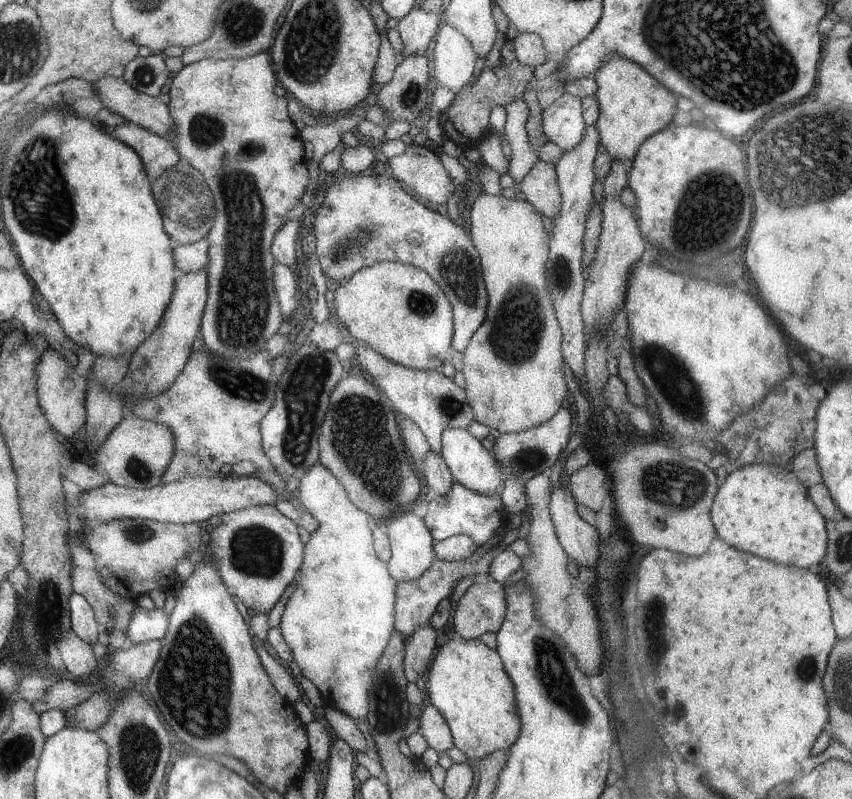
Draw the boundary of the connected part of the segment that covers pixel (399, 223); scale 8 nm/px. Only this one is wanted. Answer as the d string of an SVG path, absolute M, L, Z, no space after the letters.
M354 173L353 175L349 176L347 180L339 180L339 182L335 182L335 184L327 188L325 191L325 196L323 196L323 200L321 200L321 206L317 208L314 217L310 219L310 221L312 224L310 240L315 246L318 264L326 278L331 278L331 280L342 282L349 278L354 272L357 272L359 268L367 268L367 266L371 266L371 264L375 264L375 262L381 262L383 260L397 261L424 270L433 279L433 282L437 284L438 287L441 287L441 290L445 293L446 299L451 305L453 322L453 334L450 344L451 348L457 352L465 350L465 346L467 346L471 335L477 330L477 328L479 328L481 321L485 318L484 314L486 311L487 298L481 274L481 262L479 254L476 248L473 246L470 236L462 230L461 226L456 225L453 222L453 218L441 216L441 214L434 212L431 209L423 206L418 201L415 201L409 194L402 190L399 182L396 179L385 177L383 174L363 176L363 174Z

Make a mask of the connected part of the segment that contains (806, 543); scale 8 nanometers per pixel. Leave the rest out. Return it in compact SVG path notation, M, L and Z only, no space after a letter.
M747 464L738 469L730 469L721 486L717 487L710 508L711 522L725 544L759 556L769 562L809 568L819 563L825 554L825 520L808 496L807 487L793 474L789 467L770 464Z

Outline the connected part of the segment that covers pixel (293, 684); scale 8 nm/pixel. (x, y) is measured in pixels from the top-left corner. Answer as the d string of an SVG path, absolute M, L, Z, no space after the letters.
M249 634L249 636L251 636L255 652L260 658L261 666L275 690L289 703L297 702L301 692L299 692L300 688L297 688L298 683L294 680L289 669L281 661L275 660L273 656L267 653L263 646L264 641L259 636L255 636L255 634Z

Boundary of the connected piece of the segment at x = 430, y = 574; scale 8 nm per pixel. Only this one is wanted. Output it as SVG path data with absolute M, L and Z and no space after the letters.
M497 548L486 550L483 556L467 557L465 560L453 560L453 562L443 562L433 557L429 563L429 568L417 578L395 583L395 606L394 606L394 630L403 636L403 640L409 640L415 628L423 628L429 625L429 618L435 612L435 606L439 600L448 598L451 588L453 588L461 578L474 576L476 579L485 579L488 572L491 558L495 556Z

